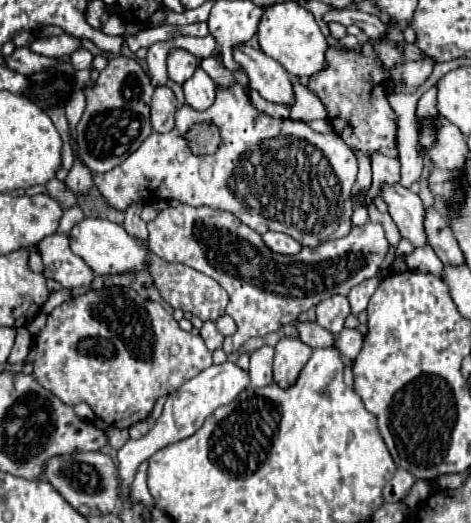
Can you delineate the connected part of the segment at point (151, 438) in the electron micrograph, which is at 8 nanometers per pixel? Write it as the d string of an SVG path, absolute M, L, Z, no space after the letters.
M224 363L224 365L212 365L208 369L204 369L202 373L198 373L194 379L186 381L180 389L172 391L164 403L164 411L162 415L156 419L154 427L140 439L130 439L120 451L118 451L118 473L120 473L120 479L124 481L124 485L130 485L132 483L132 477L138 469L140 463L148 461L156 451L172 445L172 443L178 443L182 439L188 439L192 437L204 423L204 419L208 415L214 413L214 409L222 407L222 405L228 405L230 401L234 401L242 389L246 389L250 383L250 377L246 371L242 371L238 365L234 363Z

